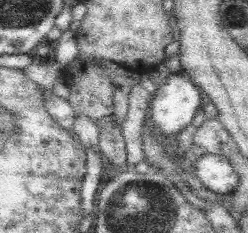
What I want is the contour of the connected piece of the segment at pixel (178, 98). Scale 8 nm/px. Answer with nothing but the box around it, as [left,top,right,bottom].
[149,73,204,140]

